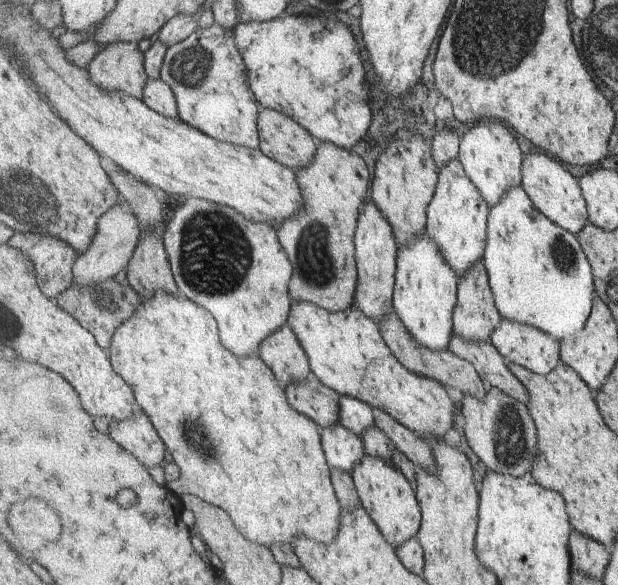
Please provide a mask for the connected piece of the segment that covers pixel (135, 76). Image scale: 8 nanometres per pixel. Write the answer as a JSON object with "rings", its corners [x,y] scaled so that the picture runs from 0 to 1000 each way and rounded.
{"rings":[[[220,72],[173,77],[142,113],[149,138],[165,154],[202,156],[230,169],[243,130],[236,121],[236,91]]]}

